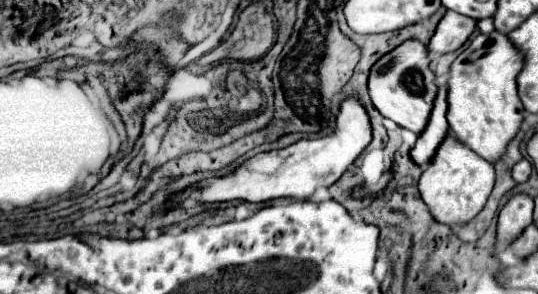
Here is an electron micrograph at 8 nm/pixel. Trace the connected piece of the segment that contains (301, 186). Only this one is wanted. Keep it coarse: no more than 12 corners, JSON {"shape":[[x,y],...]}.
{"shape":[[340,106],[336,130],[256,154],[234,174],[172,198],[306,200],[370,144],[366,110]]}

